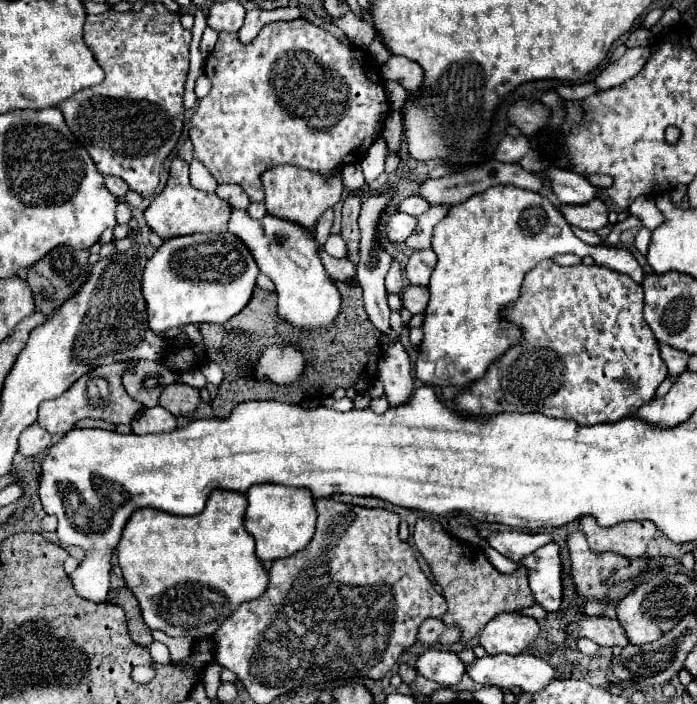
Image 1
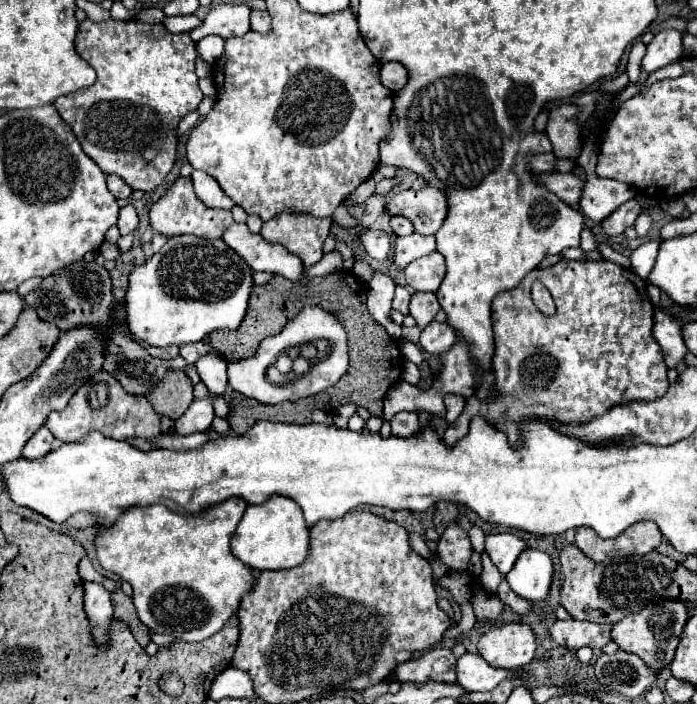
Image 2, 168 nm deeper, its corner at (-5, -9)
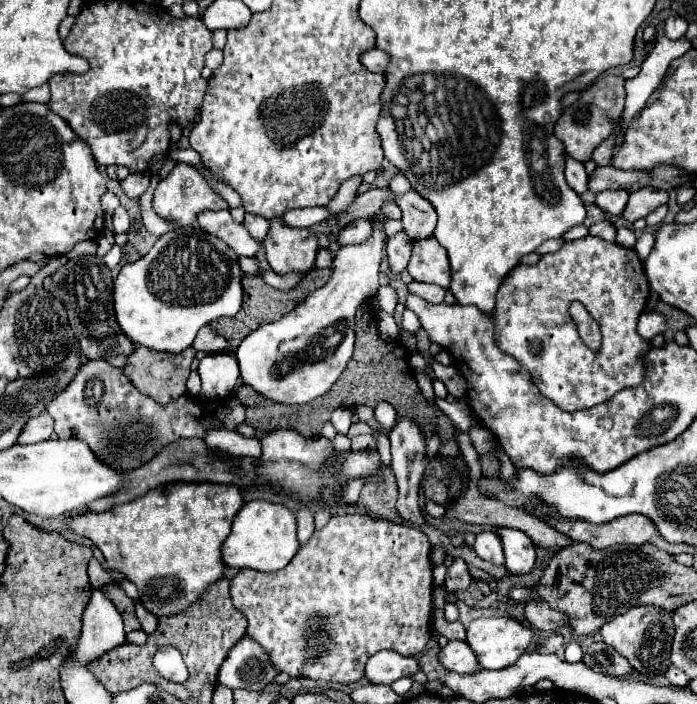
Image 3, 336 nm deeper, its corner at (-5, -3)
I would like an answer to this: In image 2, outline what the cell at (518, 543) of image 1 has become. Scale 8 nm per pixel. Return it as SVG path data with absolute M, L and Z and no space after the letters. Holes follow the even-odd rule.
M497 533L497 535L487 535L485 539L485 551L495 563L495 567L505 575L509 569L515 565L519 553L527 547L525 541L515 537L513 533Z

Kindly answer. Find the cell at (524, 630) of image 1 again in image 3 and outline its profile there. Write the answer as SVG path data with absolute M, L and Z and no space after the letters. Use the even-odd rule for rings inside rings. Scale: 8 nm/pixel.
M509 617L475 619L467 629L467 641L477 651L483 669L505 669L529 647L535 633Z

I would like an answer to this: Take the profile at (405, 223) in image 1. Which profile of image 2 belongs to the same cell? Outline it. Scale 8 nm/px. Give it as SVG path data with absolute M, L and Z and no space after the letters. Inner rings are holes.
M367 229L367 231L363 231L363 233L359 235L359 243L361 243L361 247L365 249L365 253L367 253L369 257L373 257L373 259L383 261L383 259L387 259L387 255L389 255L391 239L389 239L389 235L383 233L383 231Z

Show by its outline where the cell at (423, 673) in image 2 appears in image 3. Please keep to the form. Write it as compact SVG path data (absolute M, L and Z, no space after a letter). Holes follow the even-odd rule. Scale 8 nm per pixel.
M379 651L375 653L365 667L365 677L371 683L389 685L401 677L411 677L421 669L415 657L405 657L395 651Z

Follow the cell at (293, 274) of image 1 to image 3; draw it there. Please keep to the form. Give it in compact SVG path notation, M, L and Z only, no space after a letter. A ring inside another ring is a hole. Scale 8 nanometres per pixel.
M205 211L205 213L199 215L197 223L199 223L201 229L205 229L205 231L217 235L219 239L223 239L241 257L255 257L259 247L261 247L261 243L257 239L253 239L241 223L233 221L229 211L219 211L219 213Z

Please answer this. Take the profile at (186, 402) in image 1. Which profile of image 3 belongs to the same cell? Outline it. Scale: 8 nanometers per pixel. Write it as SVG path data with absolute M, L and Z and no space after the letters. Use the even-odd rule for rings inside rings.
M139 345L133 351L133 355L129 357L129 363L125 365L123 373L131 379L131 383L143 395L149 395L151 399L155 399L161 405L167 405L167 403L179 399L181 395L185 395L185 381L187 381L189 371L191 371L193 357L195 357L195 351L191 347L181 351L181 353L161 353L161 351L153 351L153 349Z

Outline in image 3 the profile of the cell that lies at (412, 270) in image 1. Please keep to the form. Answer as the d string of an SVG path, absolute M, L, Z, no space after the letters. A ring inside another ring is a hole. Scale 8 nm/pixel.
M435 237L415 241L407 271L415 281L435 283L443 289L447 289L449 281L451 281L447 251L445 251L445 247L439 245L439 241Z

